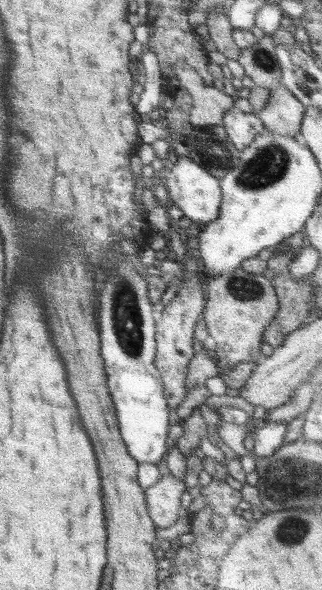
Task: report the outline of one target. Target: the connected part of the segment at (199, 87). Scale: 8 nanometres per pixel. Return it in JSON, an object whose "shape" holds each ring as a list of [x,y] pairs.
{"shape":[[[176,62],[173,72],[192,97],[190,124],[194,128],[222,125],[234,99],[224,95],[219,84],[209,86],[204,83],[200,73],[186,62]]]}

